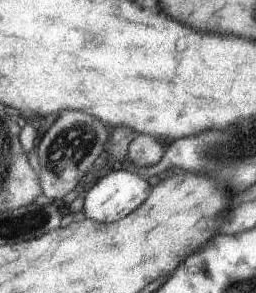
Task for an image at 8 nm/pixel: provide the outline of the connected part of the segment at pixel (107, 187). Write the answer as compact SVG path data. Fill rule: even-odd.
M126 166L119 171L109 169L108 173L104 177L100 176L99 181L85 195L83 214L95 223L119 222L131 211L135 211L150 194L152 194L152 187L149 185L147 177L138 175L131 169L127 169Z

